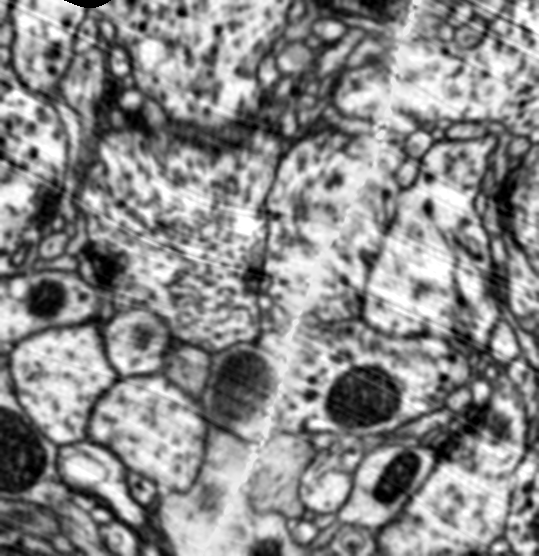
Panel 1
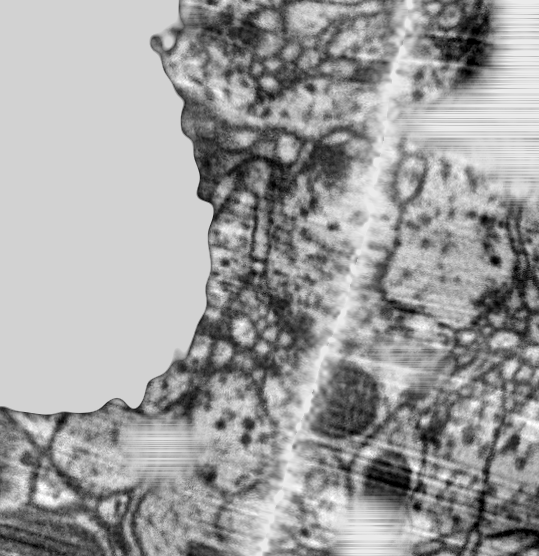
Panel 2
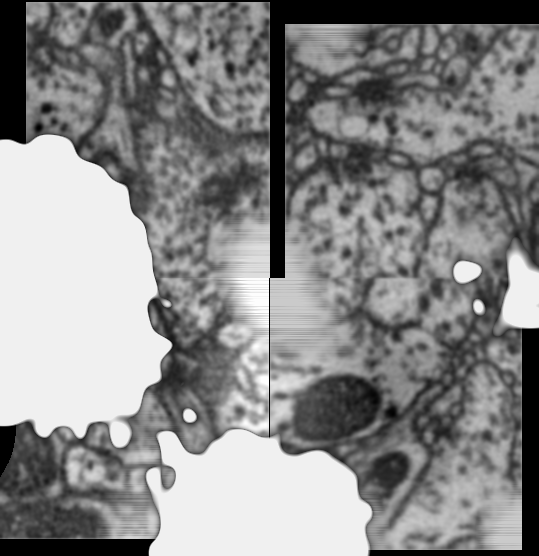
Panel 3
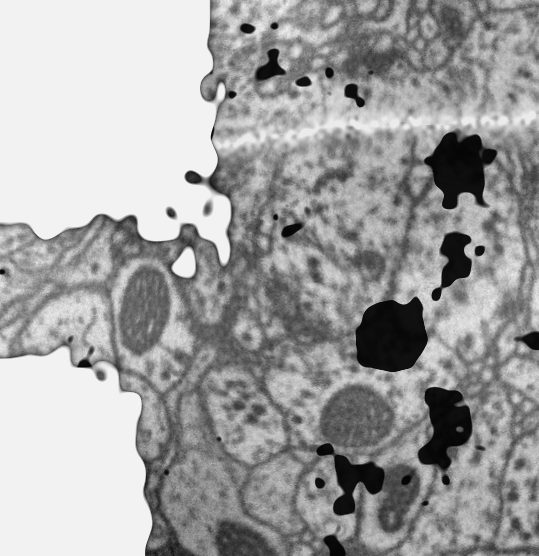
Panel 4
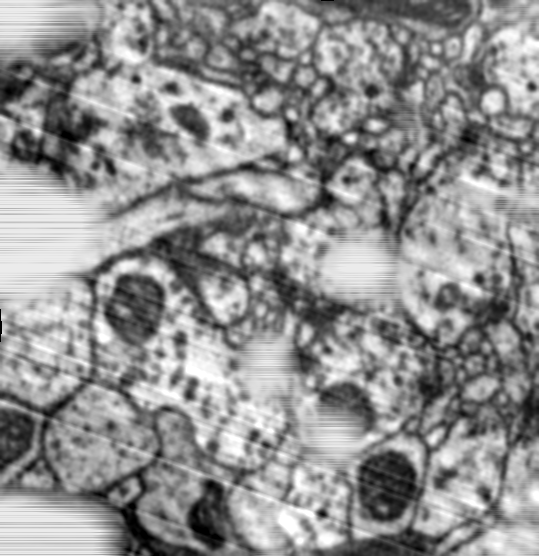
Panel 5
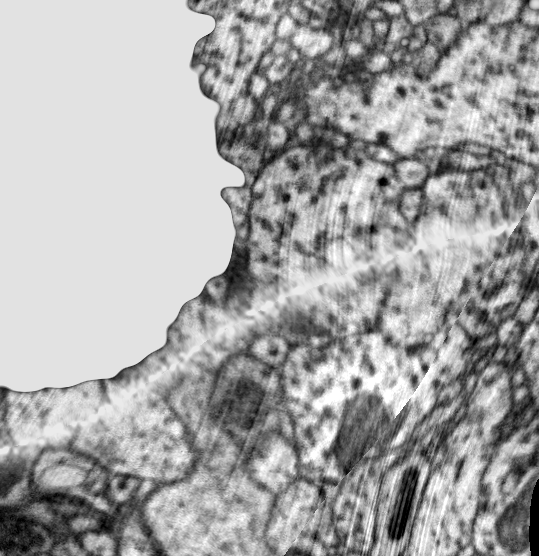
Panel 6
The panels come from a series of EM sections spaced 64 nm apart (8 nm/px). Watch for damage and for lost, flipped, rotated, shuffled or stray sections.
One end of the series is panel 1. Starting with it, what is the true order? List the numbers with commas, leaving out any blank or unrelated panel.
1, 6, 3, 4, 2, 5

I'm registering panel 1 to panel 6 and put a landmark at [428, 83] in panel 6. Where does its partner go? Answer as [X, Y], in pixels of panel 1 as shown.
[467, 61]

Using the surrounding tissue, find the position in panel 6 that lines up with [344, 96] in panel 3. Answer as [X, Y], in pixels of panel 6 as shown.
[320, 77]

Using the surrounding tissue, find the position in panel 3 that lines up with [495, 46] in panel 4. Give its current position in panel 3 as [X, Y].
[517, 66]

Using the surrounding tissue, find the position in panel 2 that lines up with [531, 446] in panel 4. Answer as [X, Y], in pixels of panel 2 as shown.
[522, 422]

